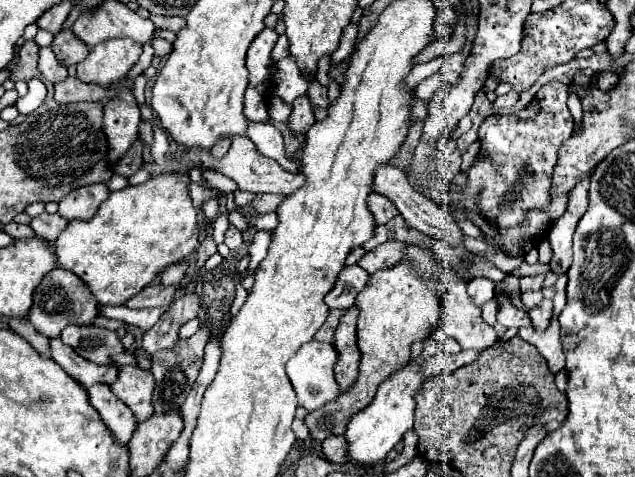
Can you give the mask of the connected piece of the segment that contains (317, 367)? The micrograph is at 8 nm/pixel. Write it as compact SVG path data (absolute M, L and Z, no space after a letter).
M310 341L298 349L298 353L288 361L286 373L294 385L298 405L304 407L308 413L322 409L326 403L334 401L342 389L336 387L336 377L334 377L334 363L338 359L338 353L334 353L332 343L320 343L320 341Z

